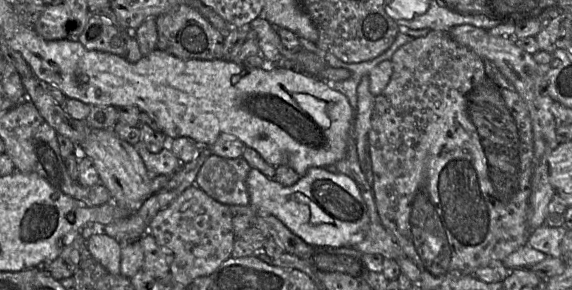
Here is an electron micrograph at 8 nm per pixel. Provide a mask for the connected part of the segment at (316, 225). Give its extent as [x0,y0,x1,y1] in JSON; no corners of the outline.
[247,167,371,247]

